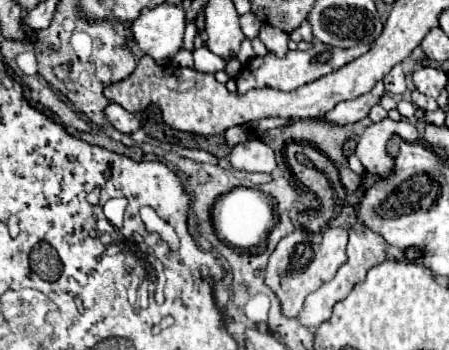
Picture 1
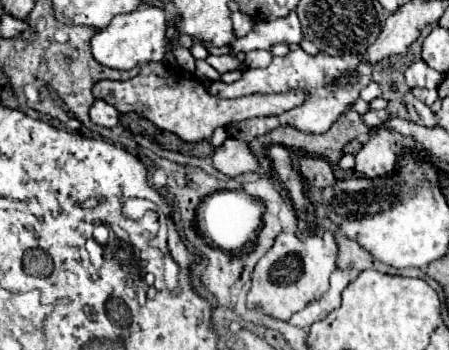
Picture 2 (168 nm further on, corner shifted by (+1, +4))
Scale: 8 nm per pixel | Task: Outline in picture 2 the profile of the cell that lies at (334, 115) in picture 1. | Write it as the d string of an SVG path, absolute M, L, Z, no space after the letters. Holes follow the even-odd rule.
M298 48L298 50L290 50L284 58L274 58L268 68L248 70L240 80L232 84L212 82L208 86L208 92L216 98L236 98L236 96L246 96L246 94L284 94L284 92L300 88L306 92L306 100L302 106L296 106L296 110L284 112L280 116L262 116L262 118L250 118L244 122L236 122L236 124L226 126L226 132L228 136L242 138L246 142L252 142L256 136L268 134L270 130L276 130L282 126L292 126L296 130L310 132L310 134L322 134L358 98L358 92L370 82L370 72L372 72L370 64L362 64L356 56L340 56L340 58L326 56L326 54L310 56L302 48ZM344 74L356 74L358 80L354 84L342 86L338 84L338 78L342 78Z

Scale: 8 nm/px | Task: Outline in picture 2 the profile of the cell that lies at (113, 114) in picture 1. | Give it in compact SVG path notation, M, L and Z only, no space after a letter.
M96 100L90 108L90 120L104 128L114 128L118 124L118 116L120 114L114 108L110 108L110 104L106 104L104 100Z

